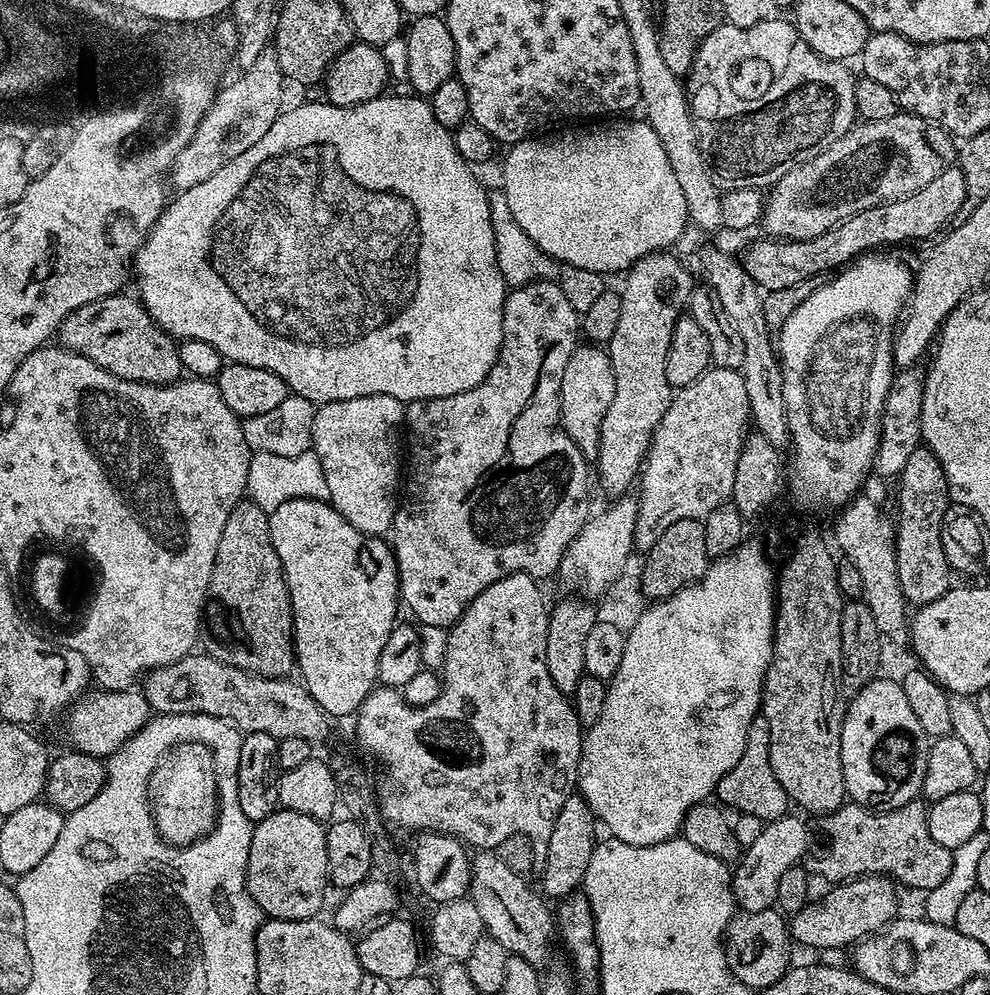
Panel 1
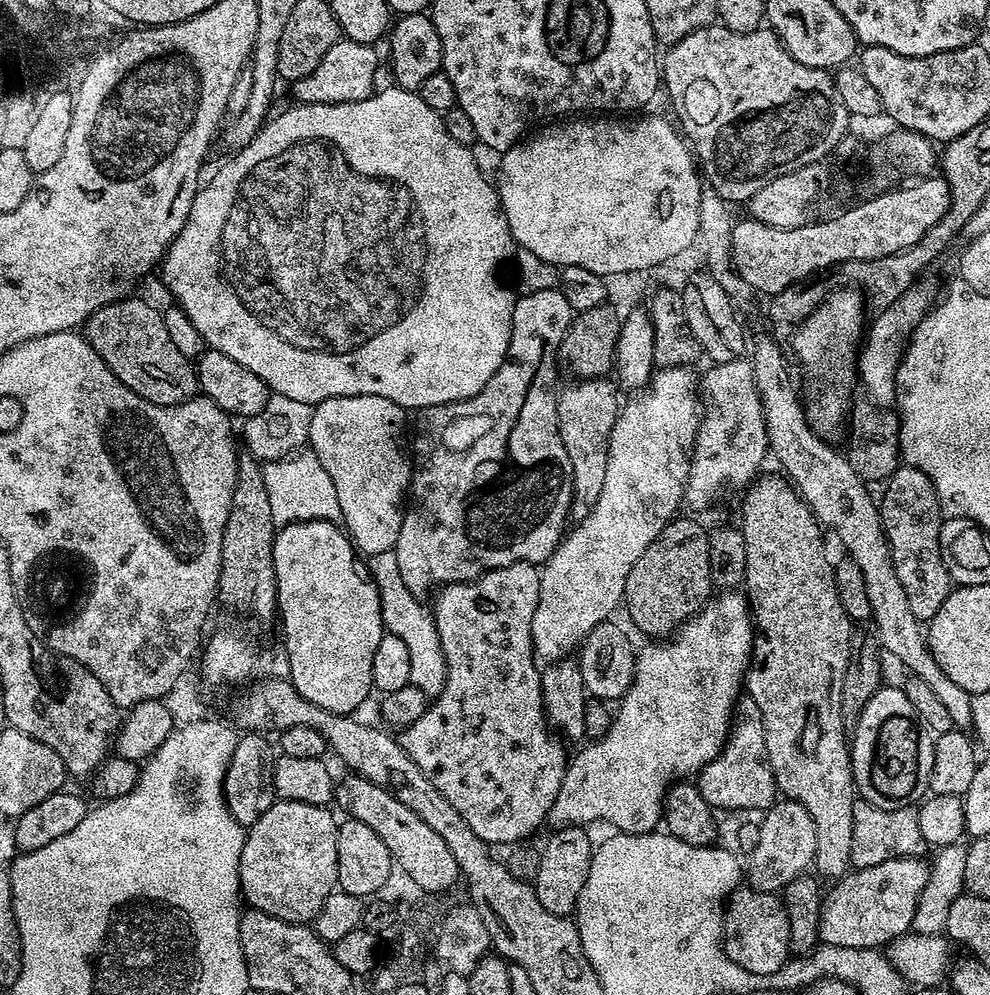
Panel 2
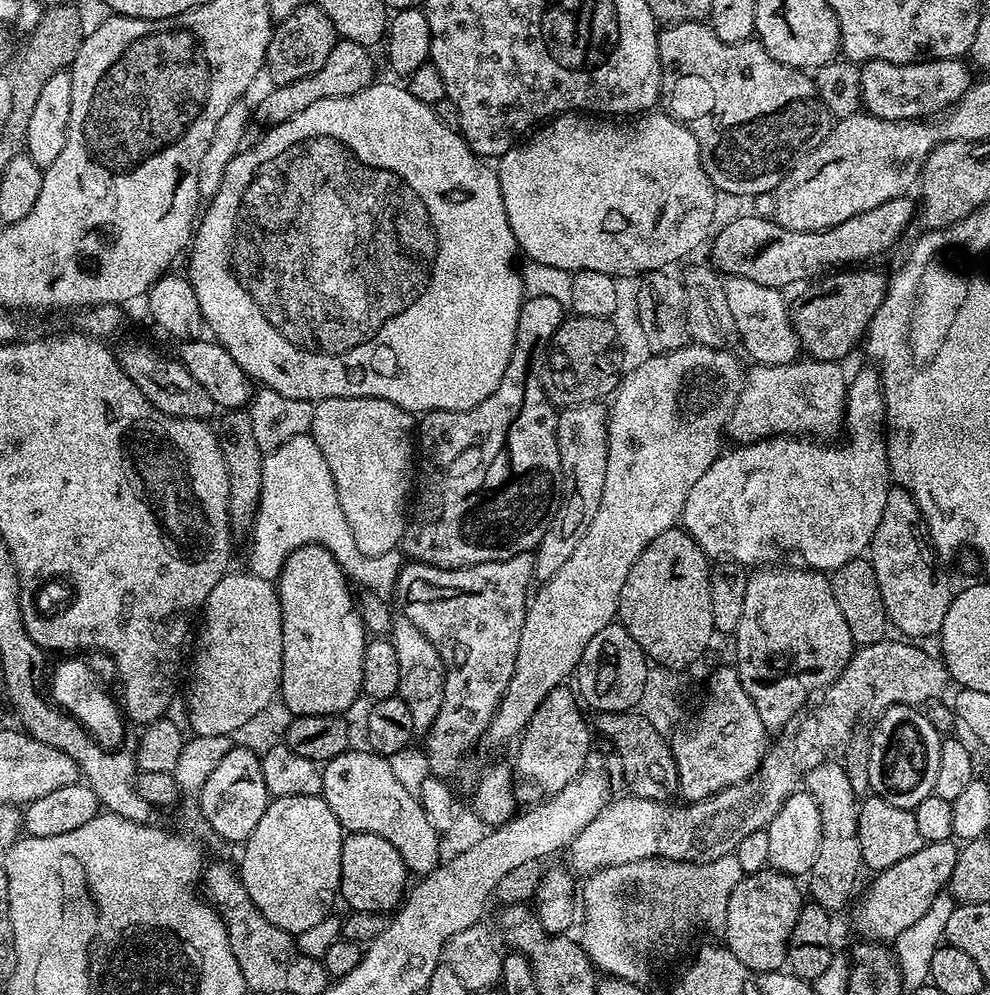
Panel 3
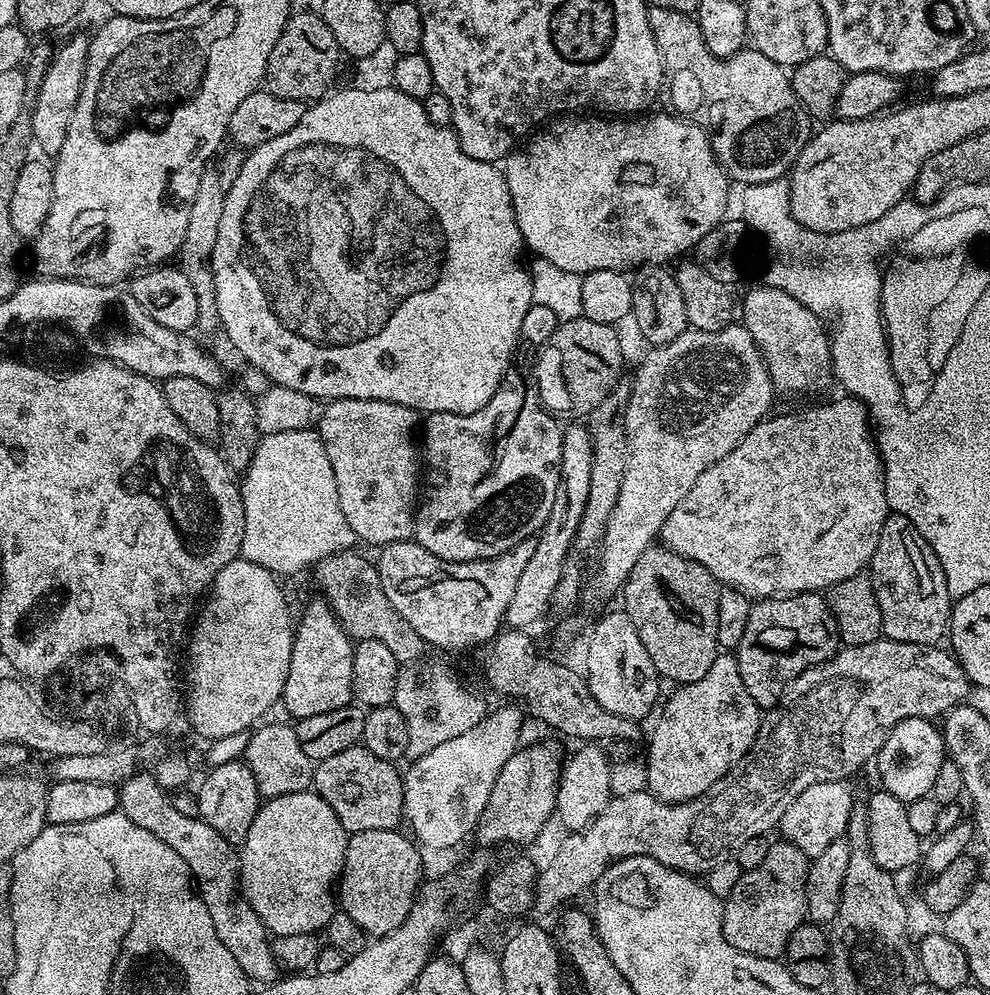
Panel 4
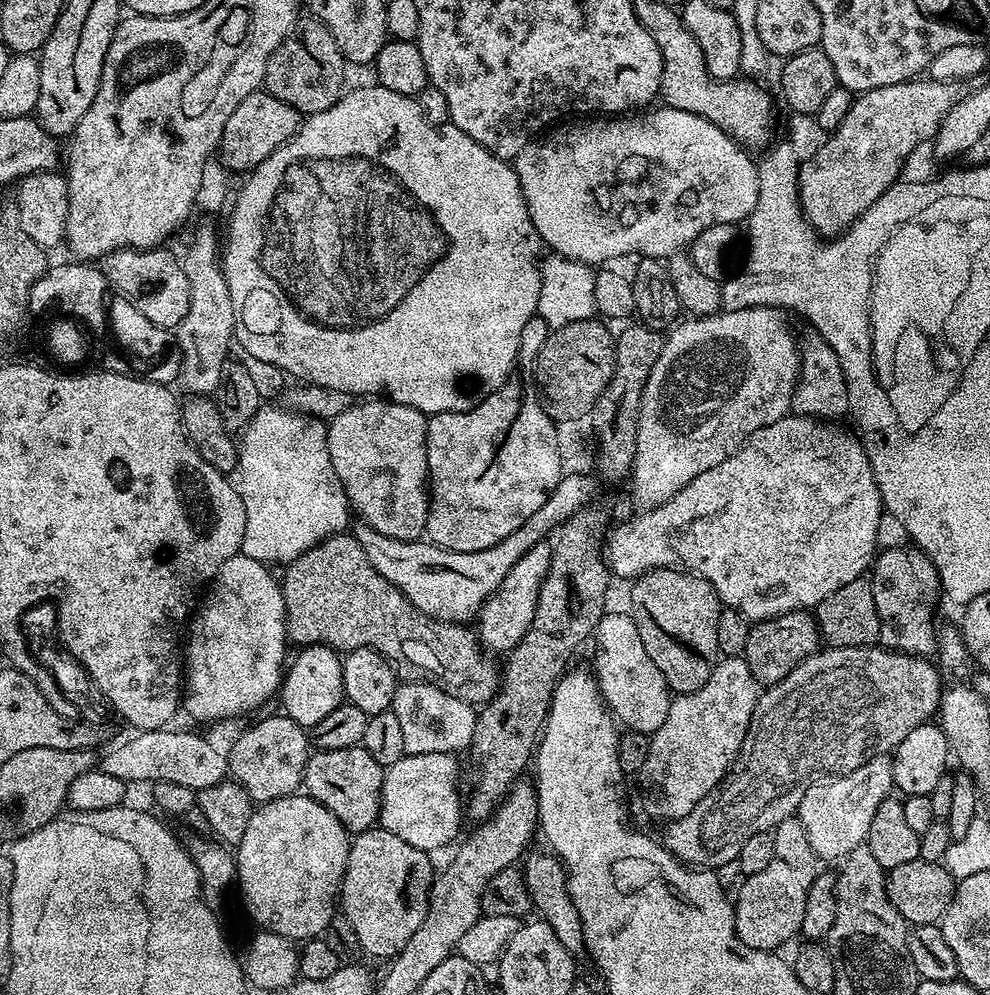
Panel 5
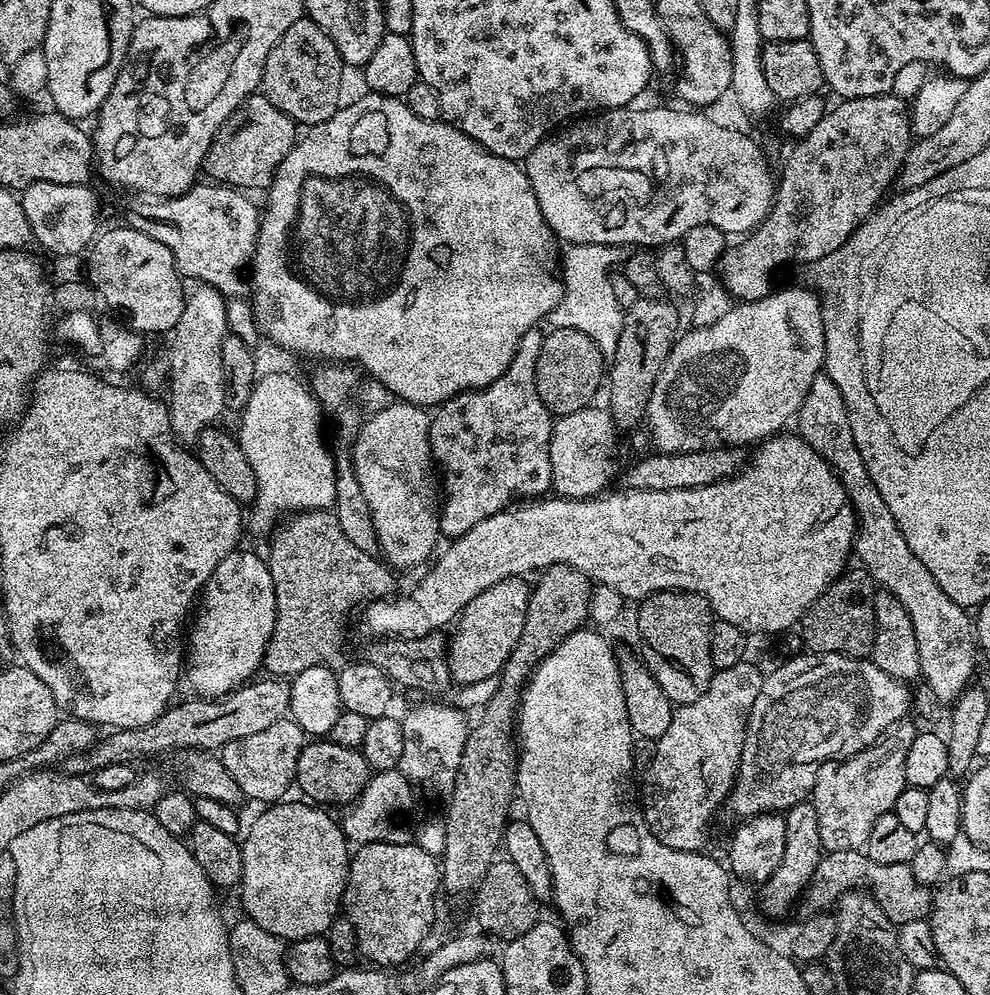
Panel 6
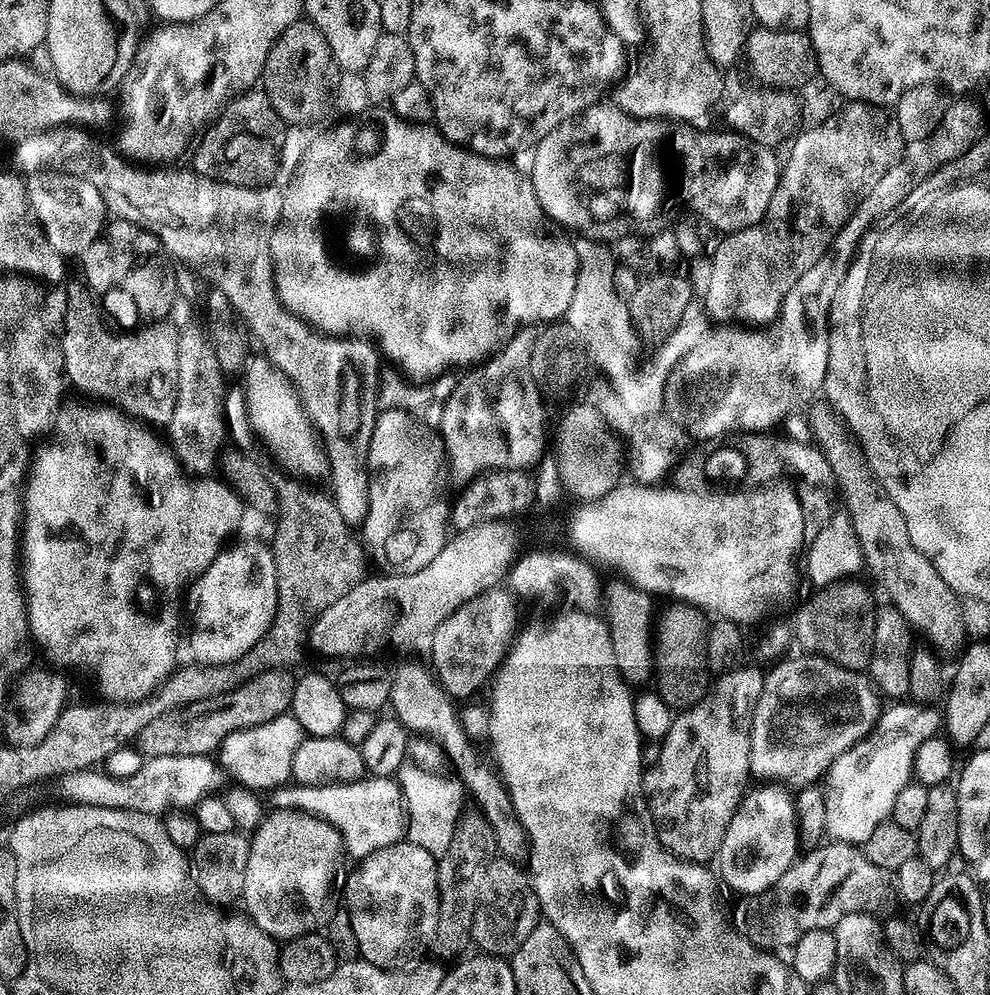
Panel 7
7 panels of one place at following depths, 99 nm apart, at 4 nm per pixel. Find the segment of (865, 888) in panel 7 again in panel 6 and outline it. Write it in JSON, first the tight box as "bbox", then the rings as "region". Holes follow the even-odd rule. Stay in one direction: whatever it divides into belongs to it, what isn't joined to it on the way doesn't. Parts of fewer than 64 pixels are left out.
{"bbox":[806,848,933,926],"region":[[[854,848],[821,855],[818,866],[806,885],[806,900],[808,896],[808,904],[812,907],[809,909],[828,910],[847,892],[857,890],[863,890],[875,898],[886,918],[890,918],[890,922],[897,926],[925,919],[932,910],[933,893],[925,885],[917,882],[911,873],[910,864],[886,866],[874,862],[863,851]]]}

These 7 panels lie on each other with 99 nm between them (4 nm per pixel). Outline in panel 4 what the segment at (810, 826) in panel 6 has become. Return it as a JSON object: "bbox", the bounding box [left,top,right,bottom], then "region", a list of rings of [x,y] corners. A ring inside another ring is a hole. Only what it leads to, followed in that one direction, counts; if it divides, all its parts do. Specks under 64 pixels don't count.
{"bbox":[722,838,809,960],"region":[[[780,838],[769,843],[766,858],[758,866],[741,871],[738,886],[730,890],[723,901],[724,917],[722,934],[730,946],[758,958],[780,960],[788,951],[790,934],[805,923],[806,878],[808,877],[809,857],[798,850],[798,846],[789,844]]]}

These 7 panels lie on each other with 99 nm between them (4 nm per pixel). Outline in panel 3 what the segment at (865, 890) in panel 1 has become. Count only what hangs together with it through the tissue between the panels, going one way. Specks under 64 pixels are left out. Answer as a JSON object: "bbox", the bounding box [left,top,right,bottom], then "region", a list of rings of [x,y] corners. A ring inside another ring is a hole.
{"bbox":[852,840,957,942],"region":[[[943,840],[933,844],[926,842],[921,848],[914,850],[910,858],[902,858],[902,862],[894,862],[894,866],[884,868],[883,871],[877,873],[872,878],[874,879],[872,887],[861,896],[852,916],[855,928],[863,935],[861,937],[870,942],[892,942],[907,927],[914,926],[915,922],[926,914],[933,898],[947,887],[950,875],[954,874],[957,851],[957,845],[952,840]]]}

